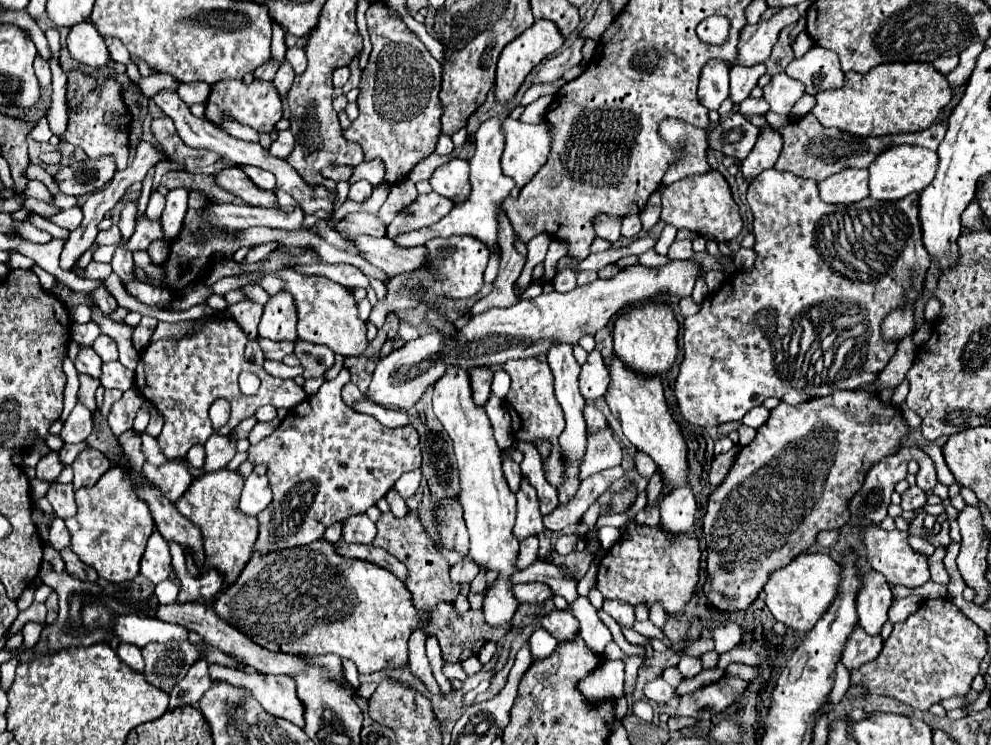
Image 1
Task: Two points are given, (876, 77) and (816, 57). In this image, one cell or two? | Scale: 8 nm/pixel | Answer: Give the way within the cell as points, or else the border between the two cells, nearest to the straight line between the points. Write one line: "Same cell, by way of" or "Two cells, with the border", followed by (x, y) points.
Two cells, with the border (815, 96), (820, 91), (841, 89), (844, 86), (845, 74)

